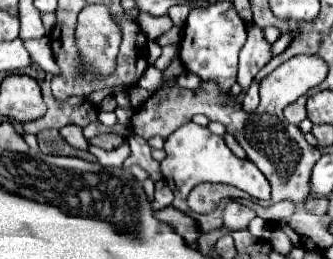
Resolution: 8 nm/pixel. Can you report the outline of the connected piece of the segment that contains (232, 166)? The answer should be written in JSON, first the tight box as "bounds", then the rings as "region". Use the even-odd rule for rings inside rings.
{"bounds":[161,123,271,233],"region":[[[187,123],[187,125],[179,127],[175,133],[171,133],[167,137],[165,151],[167,151],[167,157],[161,161],[161,173],[163,173],[163,181],[167,181],[175,193],[173,207],[183,213],[189,213],[199,223],[199,229],[203,233],[223,227],[221,207],[209,215],[193,213],[187,207],[187,195],[191,193],[193,187],[197,187],[201,183],[227,183],[227,185],[235,185],[237,189],[245,189],[247,193],[255,193],[255,199],[259,199],[259,201],[267,201],[271,197],[269,181],[263,177],[263,173],[257,169],[257,165],[251,163],[249,159],[235,157],[231,153],[231,149],[225,145],[223,137],[213,135],[207,127],[199,127],[195,123]]]}

